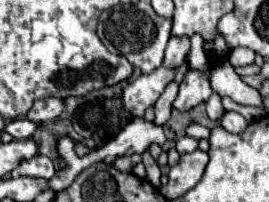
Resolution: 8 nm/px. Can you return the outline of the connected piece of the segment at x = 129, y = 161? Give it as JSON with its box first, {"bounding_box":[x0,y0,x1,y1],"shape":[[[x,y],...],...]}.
{"bounding_box":[113,155,141,171],"shape":[[[125,155],[125,157],[119,157],[119,159],[115,159],[113,161],[113,167],[117,169],[117,171],[131,171],[137,163],[141,161],[141,155]]]}

